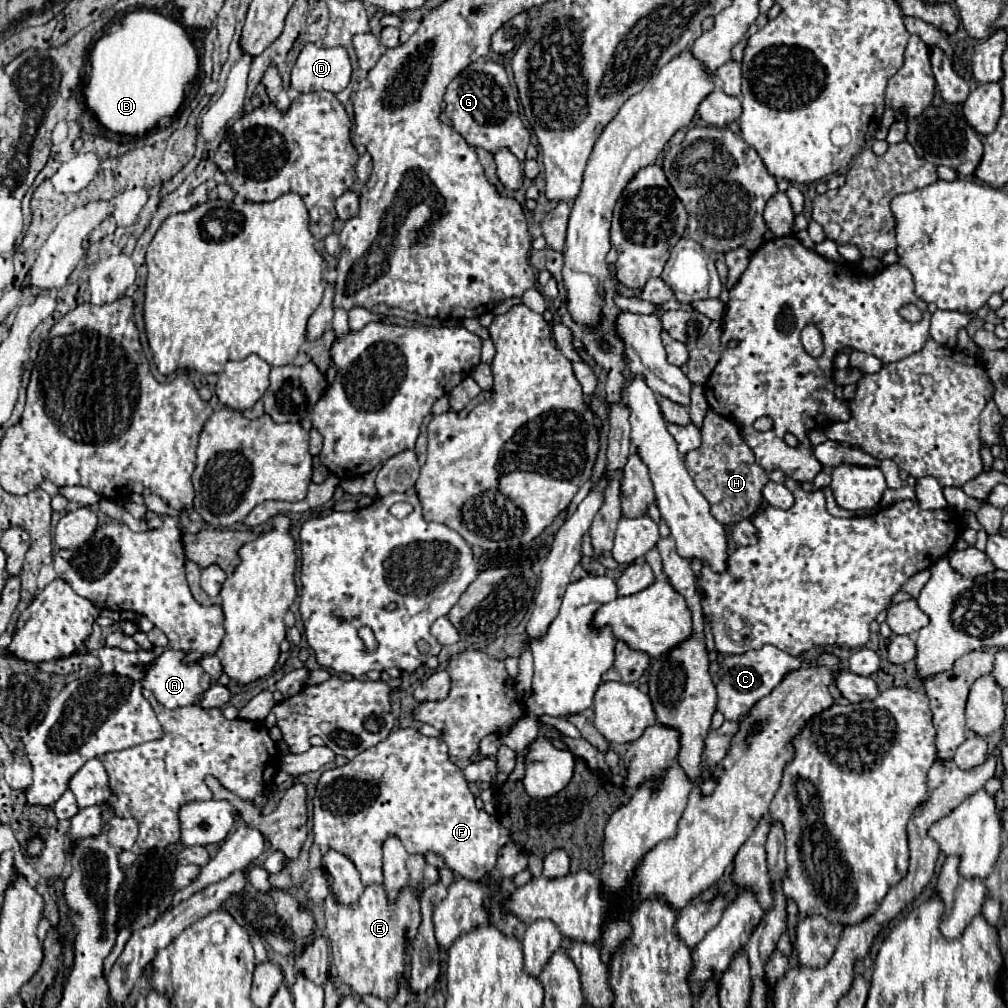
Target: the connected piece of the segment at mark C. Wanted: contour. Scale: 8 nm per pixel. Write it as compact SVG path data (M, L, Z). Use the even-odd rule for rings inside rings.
M763 646L761 650L751 650L747 654L739 656L725 656L721 666L721 680L717 684L717 708L723 712L725 720L737 720L743 712L749 712L753 704L757 704L761 698L765 698L779 682L793 670L801 668L801 660L775 648L775 646Z

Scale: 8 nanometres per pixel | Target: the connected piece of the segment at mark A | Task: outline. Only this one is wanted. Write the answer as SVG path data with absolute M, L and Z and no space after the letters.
M163 652L163 656L159 656L151 668L147 668L147 676L143 680L143 686L171 710L195 704L211 686L209 676L199 664L185 666L181 658L183 652Z

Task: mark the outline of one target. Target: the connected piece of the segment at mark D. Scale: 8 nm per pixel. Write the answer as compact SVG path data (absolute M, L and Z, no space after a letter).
M307 44L293 70L291 70L291 88L299 92L341 92L347 88L351 78L351 60L345 48L319 48Z

